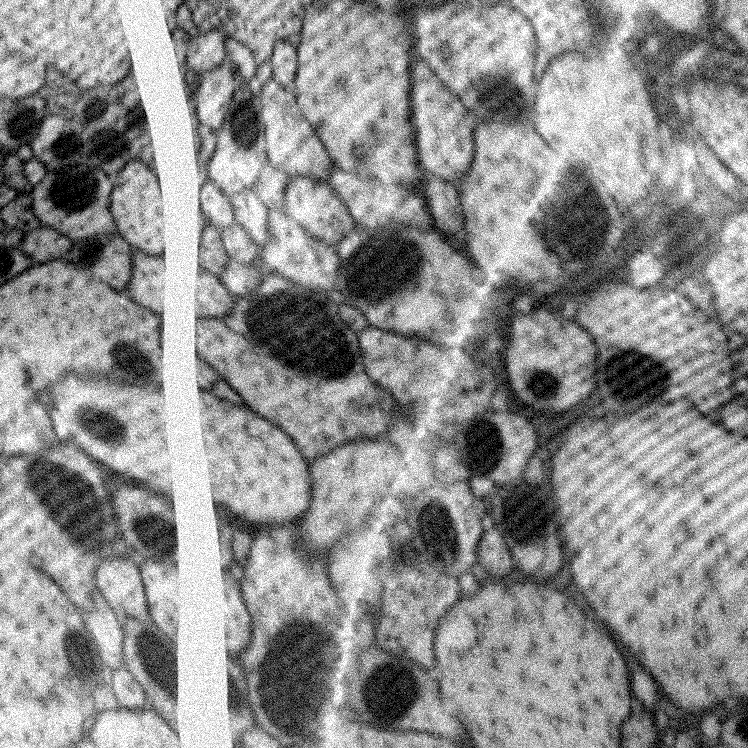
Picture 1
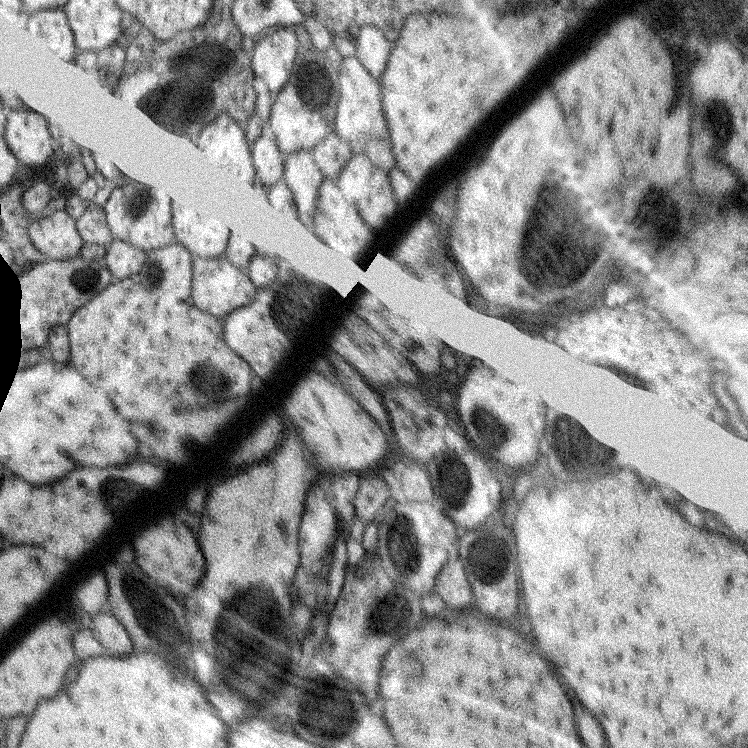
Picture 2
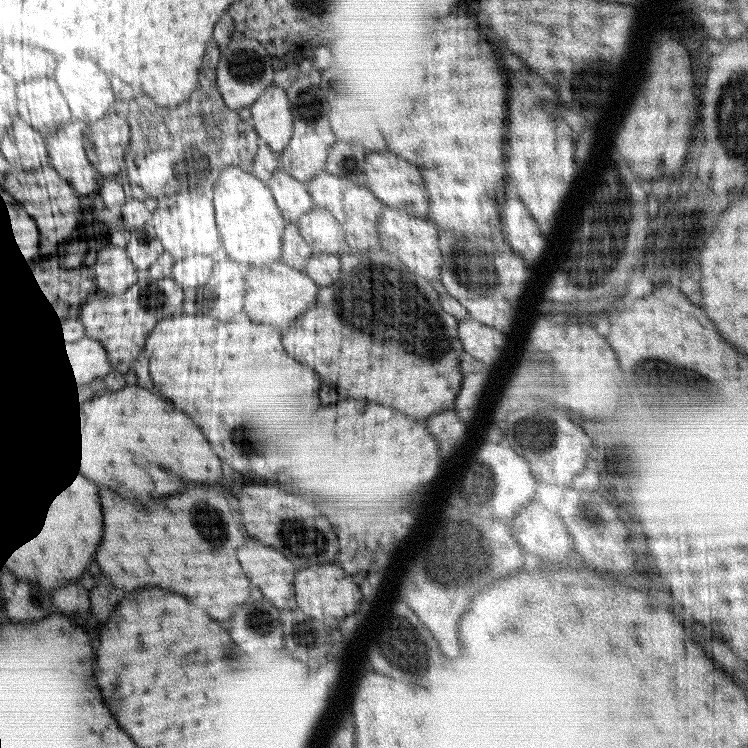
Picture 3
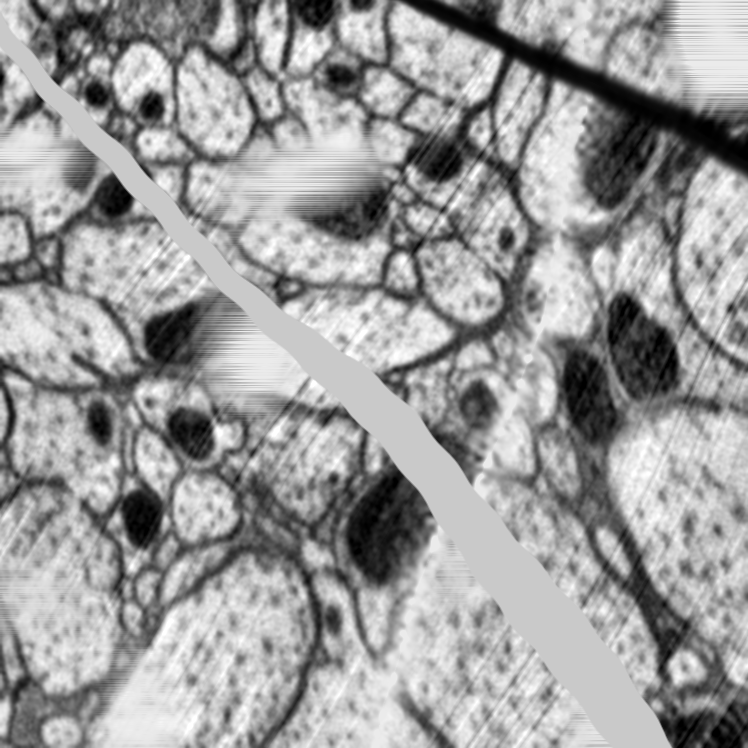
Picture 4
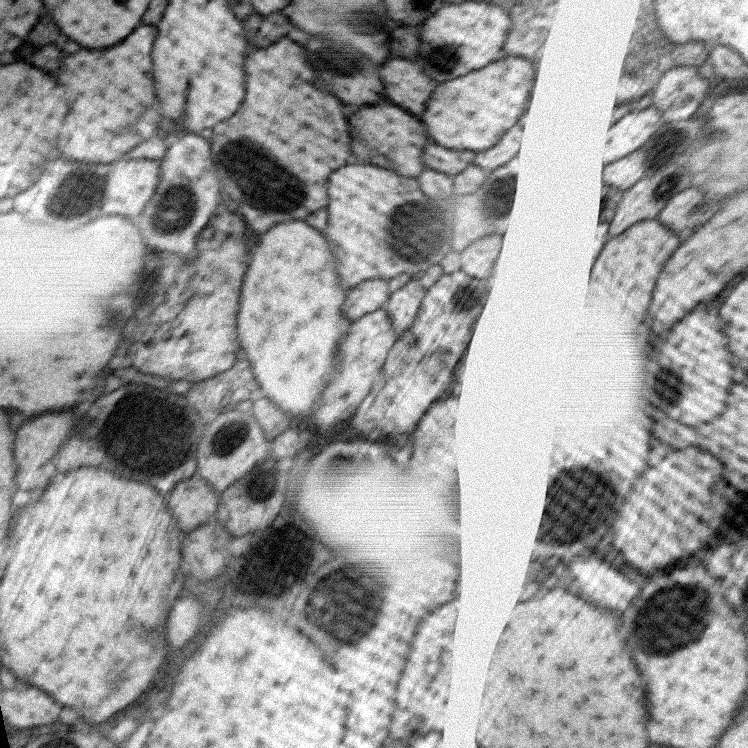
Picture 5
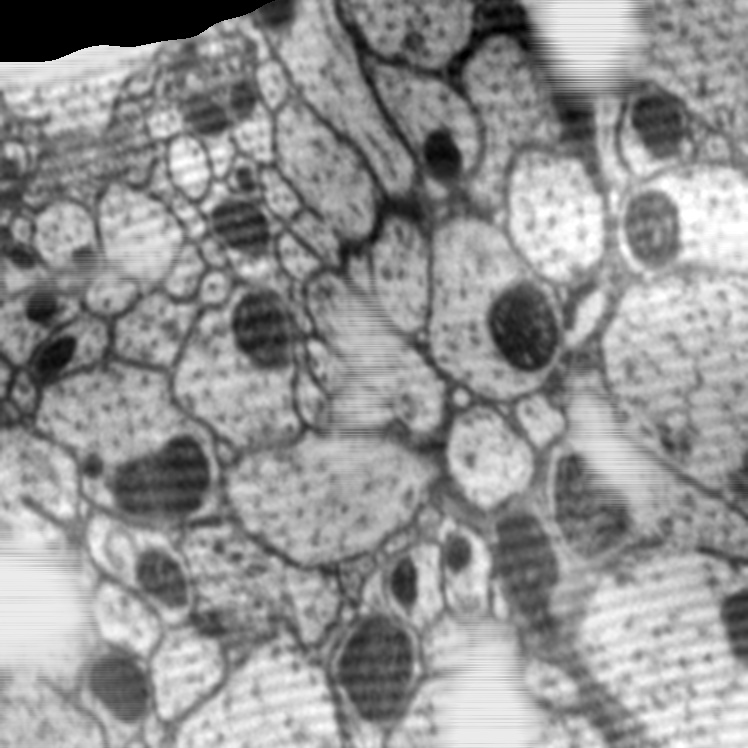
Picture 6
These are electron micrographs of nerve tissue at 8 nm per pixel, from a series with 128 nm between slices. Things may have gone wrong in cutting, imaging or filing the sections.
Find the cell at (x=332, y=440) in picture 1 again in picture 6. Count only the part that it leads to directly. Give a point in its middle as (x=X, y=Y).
(x=241, y=366)

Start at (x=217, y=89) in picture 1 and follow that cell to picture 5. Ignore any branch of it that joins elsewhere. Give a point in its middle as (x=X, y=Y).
(x=626, y=135)

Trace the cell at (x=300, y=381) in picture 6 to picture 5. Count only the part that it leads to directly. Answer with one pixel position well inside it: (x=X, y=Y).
(x=368, y=297)

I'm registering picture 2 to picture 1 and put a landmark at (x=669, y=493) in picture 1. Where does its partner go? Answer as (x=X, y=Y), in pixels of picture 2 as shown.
(x=618, y=568)

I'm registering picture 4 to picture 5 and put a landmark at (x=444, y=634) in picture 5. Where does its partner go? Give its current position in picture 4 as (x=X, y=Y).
(x=698, y=283)

